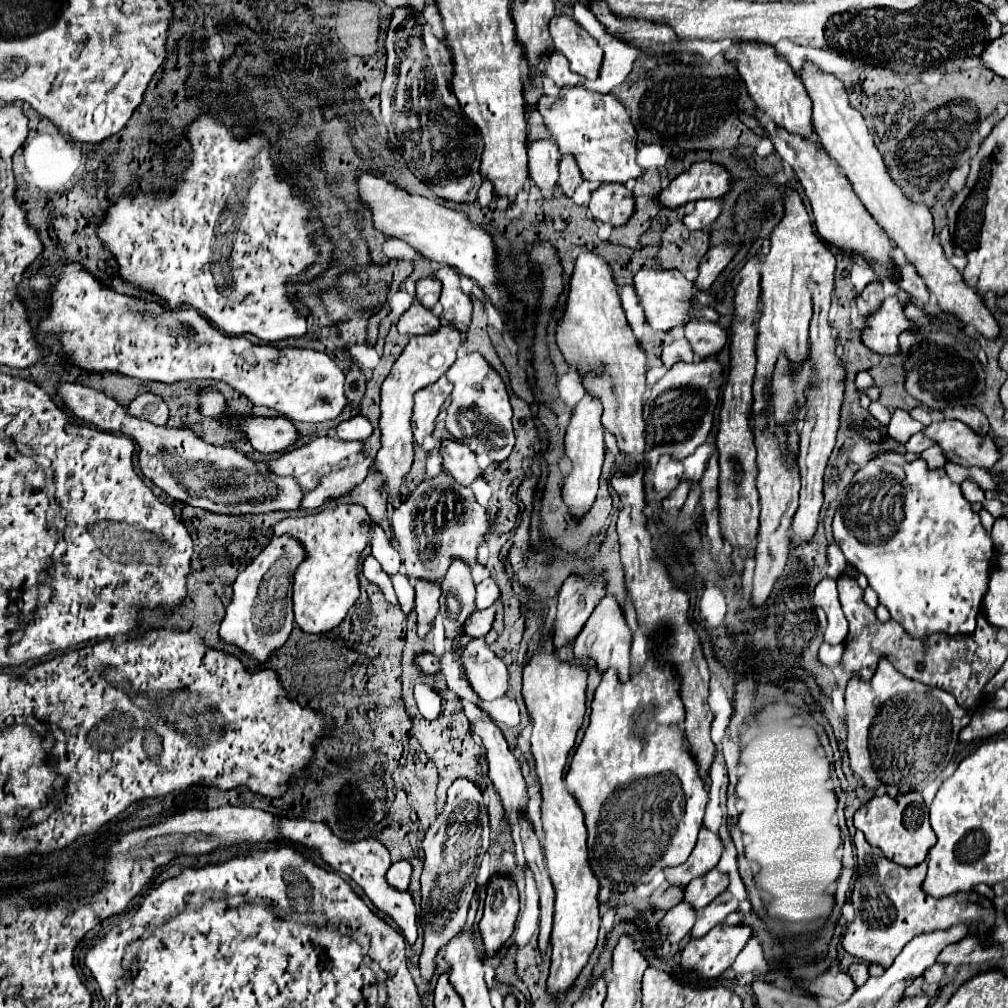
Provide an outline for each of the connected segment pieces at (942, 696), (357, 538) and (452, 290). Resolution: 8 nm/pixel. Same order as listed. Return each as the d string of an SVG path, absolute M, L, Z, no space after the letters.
M880 659L872 681L866 683L854 675L846 687L846 749L850 769L862 777L866 787L884 789L888 795L922 791L928 783L928 777L932 775L932 779L936 779L940 771L950 763L958 743L958 733L964 729L964 725L968 725L972 719L970 715L972 711L964 711L950 693L912 681L898 673L888 661Z
M338 505L324 509L318 515L284 519L274 527L274 535L290 535L306 551L304 561L298 565L292 583L294 621L304 633L328 633L338 627L348 615L350 607L360 597L358 585L358 559L368 545L370 517L360 505Z
M440 267L436 271L436 279L442 281L442 297L440 303L444 307L442 325L450 325L464 333L472 321L472 299L460 289L458 275L452 267Z

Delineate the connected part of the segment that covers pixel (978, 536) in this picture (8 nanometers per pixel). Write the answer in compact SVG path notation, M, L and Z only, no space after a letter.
M892 451L880 453L880 459L872 459L872 461L880 461L880 469L858 471L852 479L850 499L834 515L834 521L832 521L834 541L840 545L846 561L850 565L854 565L862 575L866 575L868 585L878 593L880 605L884 605L890 611L892 619L898 621L914 639L924 639L924 637L930 637L934 633L946 633L946 635L952 635L952 637L958 635L958 633L960 635L972 635L974 629L976 629L976 617L978 617L984 593L988 591L990 575L996 569L996 549L994 549L994 543L990 539L990 533L982 527L978 513L972 511L972 503L964 499L964 495L960 491L960 483L952 483L944 469L930 469L924 459L906 461L902 453L892 453Z

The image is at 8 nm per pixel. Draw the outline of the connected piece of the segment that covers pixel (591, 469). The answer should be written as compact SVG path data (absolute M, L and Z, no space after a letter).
M586 393L580 399L580 403L576 405L568 431L566 431L566 457L570 457L570 461L572 461L572 473L564 481L562 499L576 517L582 517L584 513L588 513L590 505L596 499L596 491L598 491L598 479L600 479L602 461L604 461L604 439L602 439L604 427L600 421L602 411L604 409L602 409L598 397L592 397L590 393Z

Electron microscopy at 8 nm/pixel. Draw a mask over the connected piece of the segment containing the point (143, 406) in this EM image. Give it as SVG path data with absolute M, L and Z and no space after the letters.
M142 393L138 395L130 405L128 413L134 417L142 417L152 421L154 425L166 425L168 421L168 405L164 403L162 397L154 393Z

